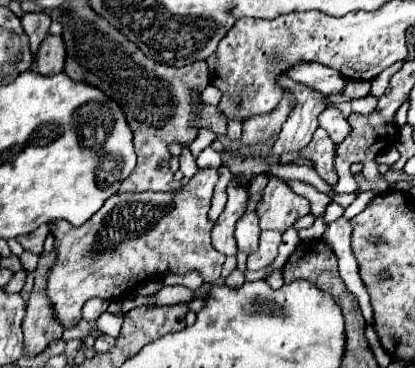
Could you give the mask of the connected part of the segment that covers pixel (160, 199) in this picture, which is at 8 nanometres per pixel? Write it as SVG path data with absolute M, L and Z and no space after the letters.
M200 169L176 193L116 193L100 207L100 211L96 211L96 217L92 217L92 221L86 221L82 227L74 227L68 221L50 223L50 233L54 235L54 251L58 257L46 275L46 295L52 303L54 317L60 319L64 329L72 329L74 325L78 325L78 321L82 319L82 307L88 299L116 299L152 277L164 277L168 273L184 275L190 271L198 271L204 283L212 285L214 281L218 281L226 257L218 253L210 243L212 223L208 219L212 189L216 181L216 169Z

